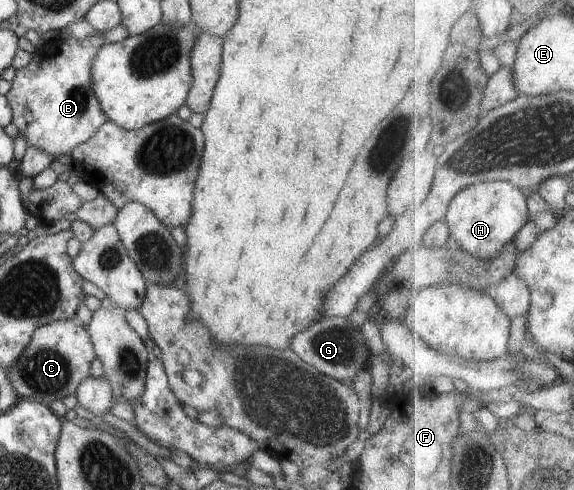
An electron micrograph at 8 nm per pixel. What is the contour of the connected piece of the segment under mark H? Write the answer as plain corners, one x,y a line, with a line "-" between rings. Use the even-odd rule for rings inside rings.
491,181
462,190
453,199
446,220
454,243
473,256
492,261
503,254
508,244
513,243
531,216
529,200
521,188
509,181

